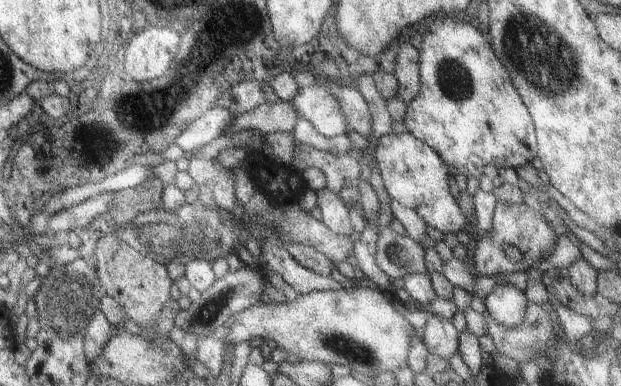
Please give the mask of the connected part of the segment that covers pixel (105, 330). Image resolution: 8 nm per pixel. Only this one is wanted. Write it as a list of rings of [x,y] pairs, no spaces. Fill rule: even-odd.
[[[96,309],[92,316],[89,316],[84,329],[83,353],[86,360],[94,360],[96,356],[100,356],[104,344],[108,342],[108,338],[116,332],[100,309]]]

